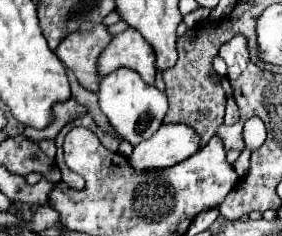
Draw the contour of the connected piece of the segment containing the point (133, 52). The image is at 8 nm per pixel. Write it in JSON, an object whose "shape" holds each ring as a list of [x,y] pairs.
{"shape":[[[125,30],[117,34],[99,56],[97,70],[101,78],[119,68],[135,70],[151,86],[155,82],[157,70],[155,70],[153,48],[135,30]]]}

